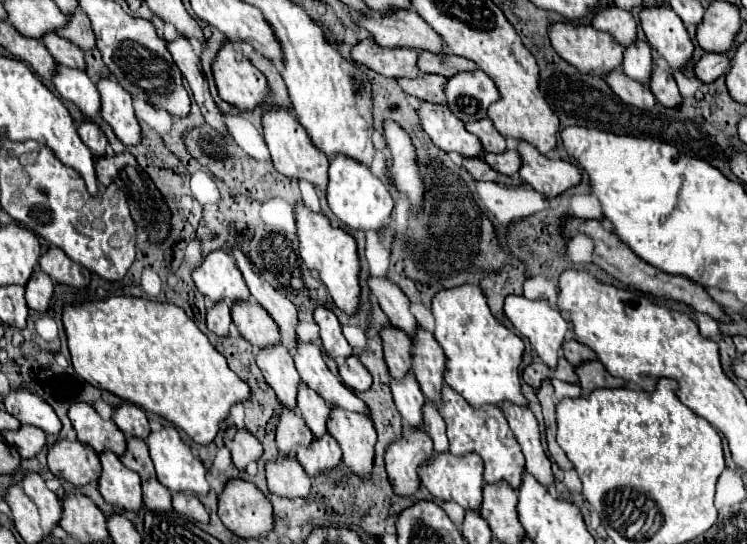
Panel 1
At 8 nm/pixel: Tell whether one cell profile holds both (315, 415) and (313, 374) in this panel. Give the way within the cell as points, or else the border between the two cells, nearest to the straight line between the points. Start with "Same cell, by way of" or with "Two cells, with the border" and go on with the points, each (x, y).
Two cells, with the border (301, 380), (310, 389), (318, 393), (319, 396), (322, 396), (323, 400), (331, 408)

